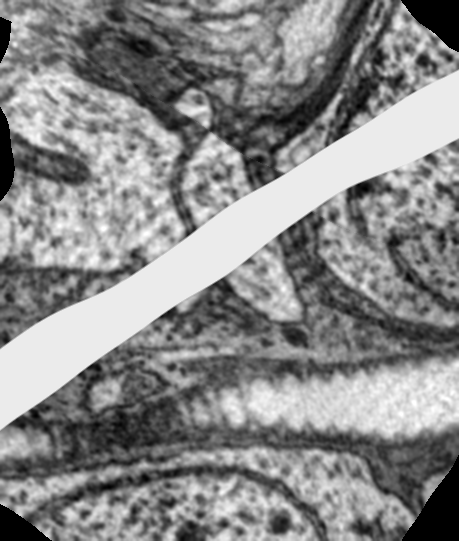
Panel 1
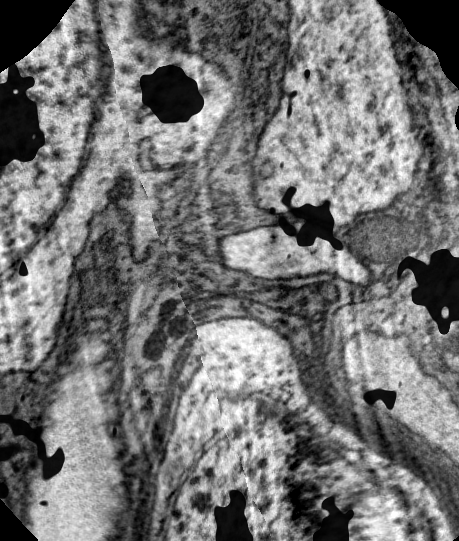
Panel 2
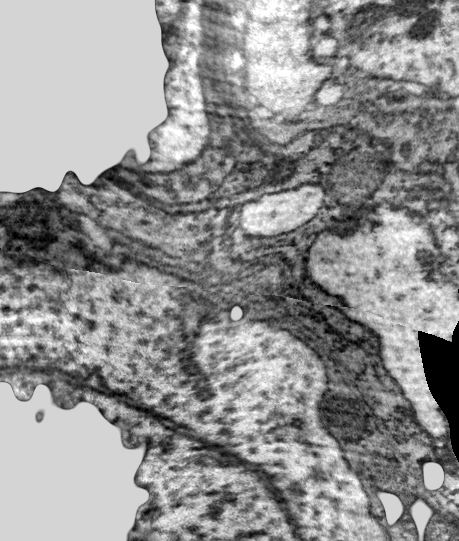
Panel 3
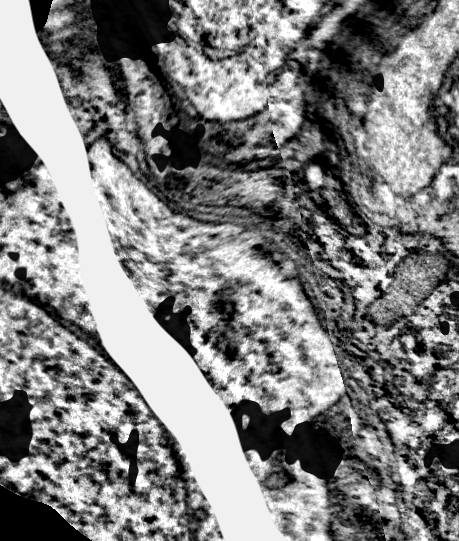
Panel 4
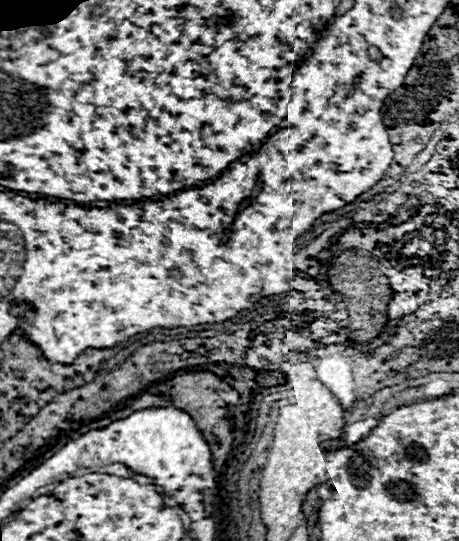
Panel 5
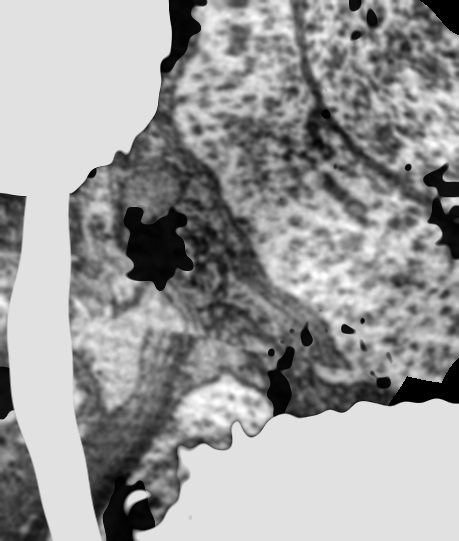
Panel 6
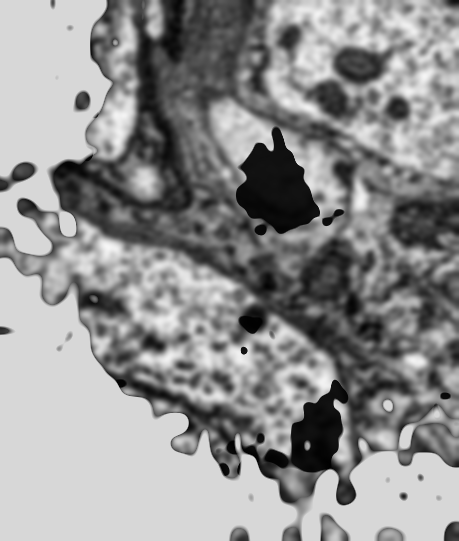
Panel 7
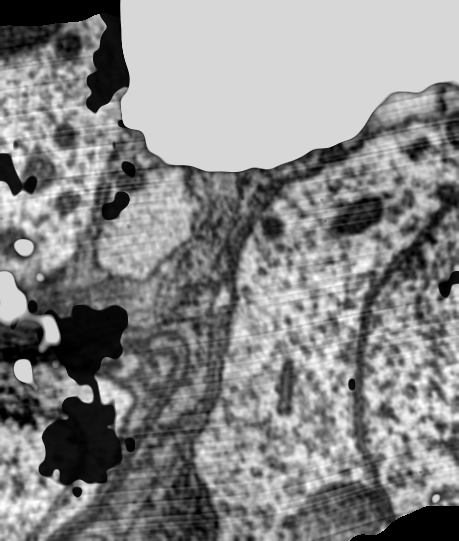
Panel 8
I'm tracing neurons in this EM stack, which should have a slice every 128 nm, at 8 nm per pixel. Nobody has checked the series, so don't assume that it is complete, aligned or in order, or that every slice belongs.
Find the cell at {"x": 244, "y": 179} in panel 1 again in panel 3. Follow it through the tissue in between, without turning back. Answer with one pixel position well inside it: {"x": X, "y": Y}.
{"x": 269, "y": 215}

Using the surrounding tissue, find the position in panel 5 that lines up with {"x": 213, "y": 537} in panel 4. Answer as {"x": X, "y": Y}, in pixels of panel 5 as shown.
{"x": 360, "y": 8}

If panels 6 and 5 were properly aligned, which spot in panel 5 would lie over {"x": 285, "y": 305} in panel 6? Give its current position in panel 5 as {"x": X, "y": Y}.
{"x": 188, "y": 338}

